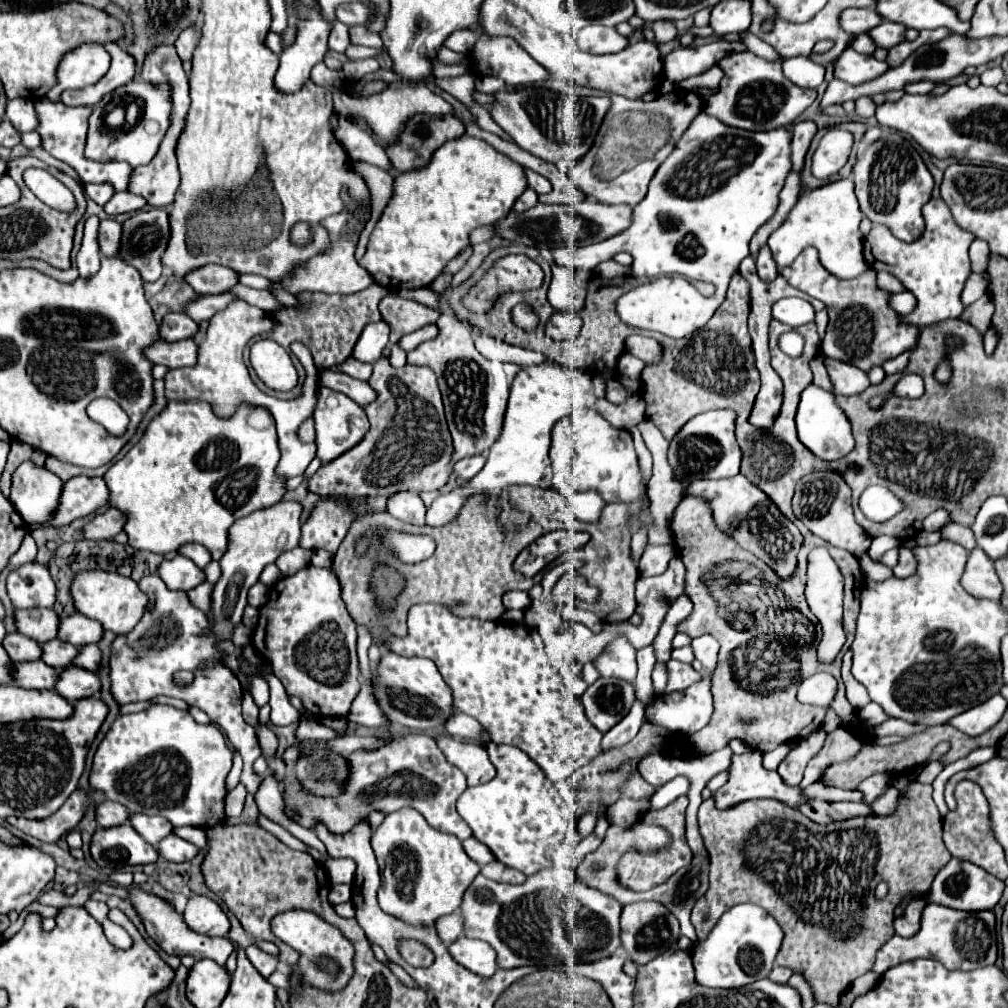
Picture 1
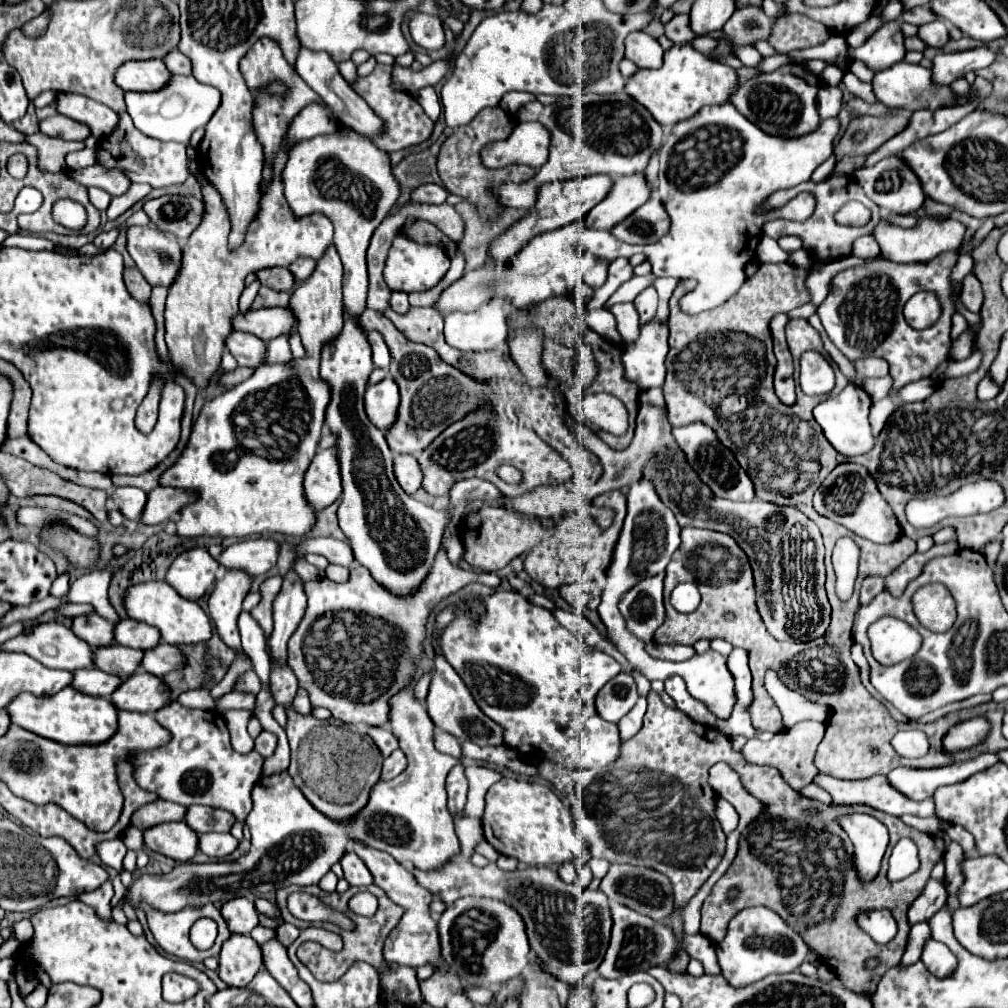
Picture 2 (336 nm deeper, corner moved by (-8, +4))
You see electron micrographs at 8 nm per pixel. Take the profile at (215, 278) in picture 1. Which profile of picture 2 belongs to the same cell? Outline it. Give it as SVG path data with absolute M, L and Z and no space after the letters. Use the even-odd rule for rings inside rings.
M269 267L269 269L261 269L259 279L263 285L275 289L275 291L291 291L295 285L295 277L287 267Z

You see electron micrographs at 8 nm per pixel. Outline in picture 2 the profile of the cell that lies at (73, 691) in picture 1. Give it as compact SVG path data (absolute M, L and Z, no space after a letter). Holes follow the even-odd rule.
M139 669L111 695L111 701L117 705L117 709L123 711L155 713L157 709L169 705L173 699L169 687L161 677Z

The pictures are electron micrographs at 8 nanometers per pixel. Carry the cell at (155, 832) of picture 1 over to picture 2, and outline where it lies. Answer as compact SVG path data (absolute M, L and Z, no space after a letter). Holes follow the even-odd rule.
M193 805L187 809L185 821L197 833L209 833L209 831L225 833L233 827L235 817L233 813L225 813L223 809L209 809L203 805Z

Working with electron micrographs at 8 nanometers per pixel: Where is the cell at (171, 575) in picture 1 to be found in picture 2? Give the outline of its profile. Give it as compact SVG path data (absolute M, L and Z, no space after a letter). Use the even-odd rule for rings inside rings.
M245 539L227 547L221 555L221 565L229 569L245 569L249 575L267 573L275 567L281 545L275 539Z

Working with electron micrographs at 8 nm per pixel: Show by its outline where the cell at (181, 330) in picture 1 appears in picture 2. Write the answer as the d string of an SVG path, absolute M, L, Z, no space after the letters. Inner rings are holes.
M265 307L259 311L249 311L245 315L237 315L233 319L233 327L237 331L253 333L265 341L275 339L279 335L289 335L295 327L297 317L289 307Z

